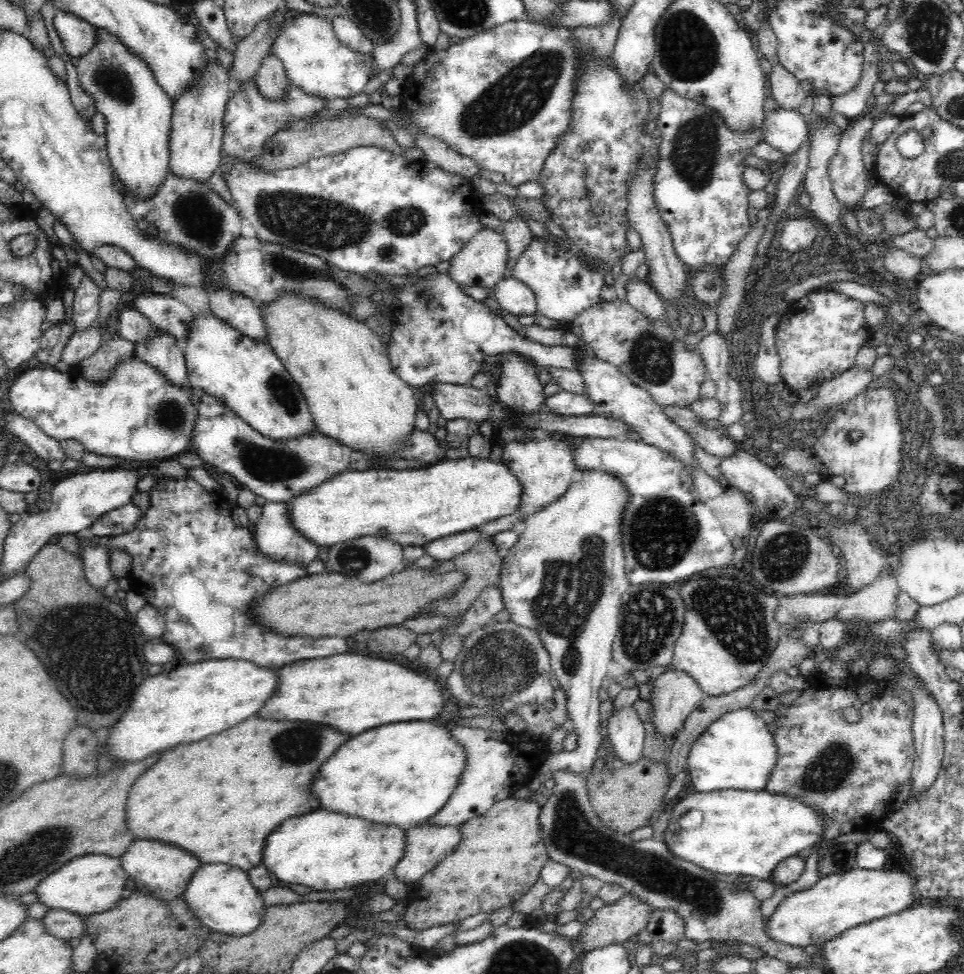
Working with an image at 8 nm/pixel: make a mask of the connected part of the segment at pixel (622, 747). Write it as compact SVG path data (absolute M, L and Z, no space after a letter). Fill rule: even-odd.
M632 706L615 710L607 724L607 745L622 759L622 763L632 764L643 756L646 728Z

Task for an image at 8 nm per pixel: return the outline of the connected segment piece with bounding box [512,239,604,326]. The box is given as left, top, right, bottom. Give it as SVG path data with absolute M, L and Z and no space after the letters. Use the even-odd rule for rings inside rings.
M536 239L531 241L515 262L512 276L534 291L539 310L550 320L555 320L558 326L570 324L587 308L598 304L604 286L603 273L599 269L590 270L582 265L575 250L562 251L550 243L544 245Z

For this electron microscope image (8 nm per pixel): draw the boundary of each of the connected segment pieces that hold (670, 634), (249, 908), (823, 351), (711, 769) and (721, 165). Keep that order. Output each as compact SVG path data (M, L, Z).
M663 582L629 585L621 599L621 617L613 642L612 658L627 671L666 669L674 652L674 642L682 634L684 606L679 593Z
M205 864L190 876L181 898L202 925L223 935L239 937L250 934L262 922L266 907L260 895L248 880L246 871L229 864Z
M816 287L812 292L791 303L780 315L774 332L776 352L781 360L781 377L784 384L798 396L800 402L806 402L816 394L827 380L835 379L854 365L860 347L869 341L872 330L865 319L865 303L836 290Z
M750 707L726 712L714 720L694 742L692 742L688 756L686 756L685 772L690 776L690 782L696 793L712 791L759 791L766 786L766 780L774 764L776 764L777 745L768 724Z
M670 87L664 92L662 112L656 124L662 132L662 140L656 162L657 172L653 179L654 205L660 213L660 219L668 227L680 262L686 268L710 272L712 265L728 264L730 256L752 226L748 219L748 188L742 184L742 162L752 154L752 148L758 144L760 136L731 132L718 112L712 111L706 104L694 103L694 100L674 93Z

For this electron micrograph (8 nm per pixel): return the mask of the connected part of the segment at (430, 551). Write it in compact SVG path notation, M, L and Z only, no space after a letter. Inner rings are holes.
M467 531L434 540L433 542L426 543L423 547L428 556L432 556L436 560L448 561L455 556L468 552L484 537L480 531Z

